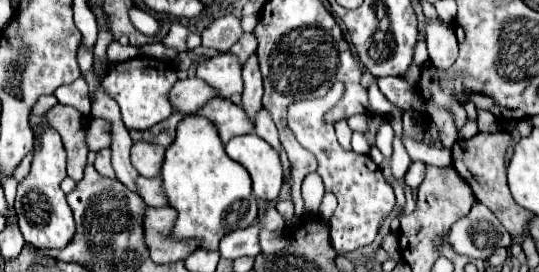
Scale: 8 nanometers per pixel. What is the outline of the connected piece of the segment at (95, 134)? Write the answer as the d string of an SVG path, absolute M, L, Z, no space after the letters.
M103 118L89 120L89 132L87 132L89 150L99 152L101 148L107 148L109 142L111 142L111 138L109 138L109 122L105 122Z

